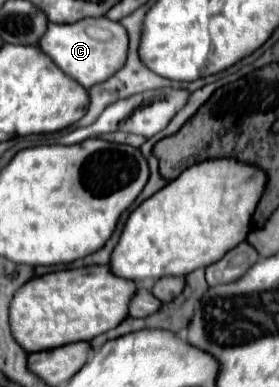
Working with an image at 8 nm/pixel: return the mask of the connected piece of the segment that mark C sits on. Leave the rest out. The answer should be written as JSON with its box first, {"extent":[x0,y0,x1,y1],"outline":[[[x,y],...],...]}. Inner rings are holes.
{"extent":[36,17,128,89],"outline":[[[98,17],[98,19],[82,19],[70,25],[48,23],[44,37],[40,37],[36,45],[56,63],[56,67],[60,67],[66,75],[70,75],[84,89],[88,89],[112,77],[124,65],[128,35],[120,23]]]}

